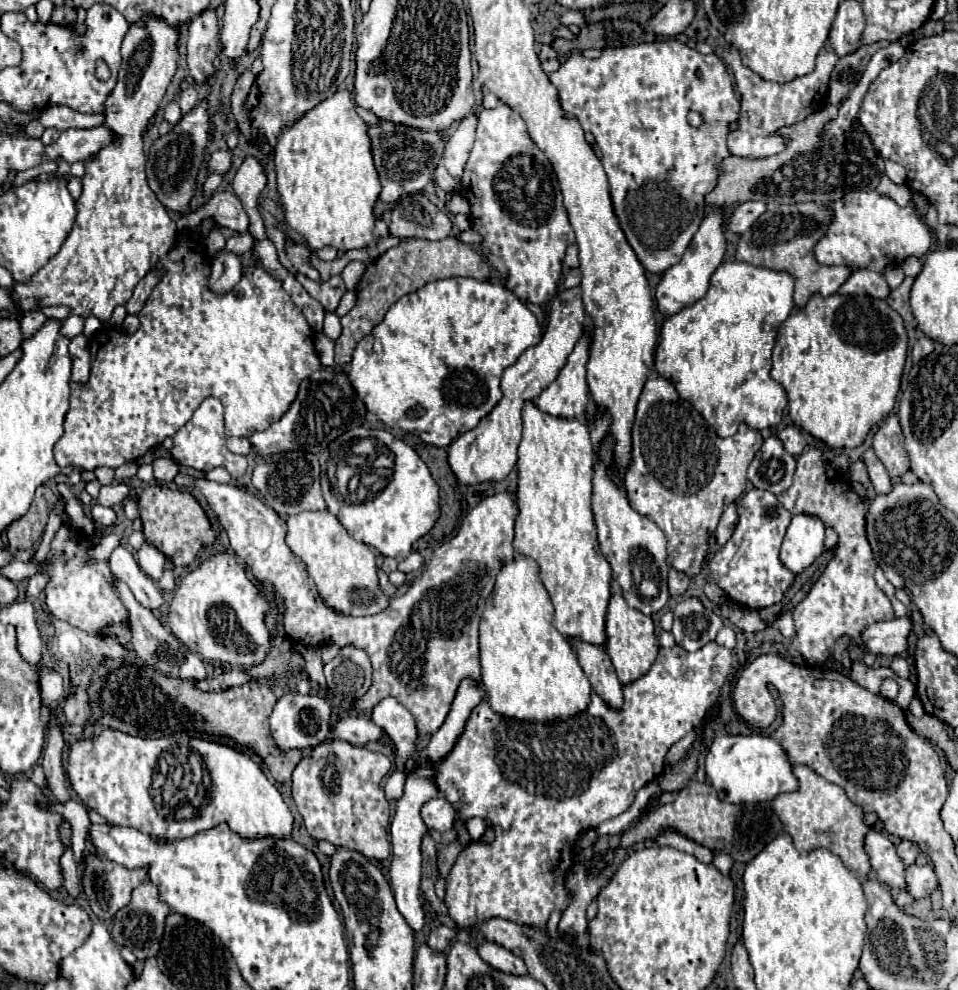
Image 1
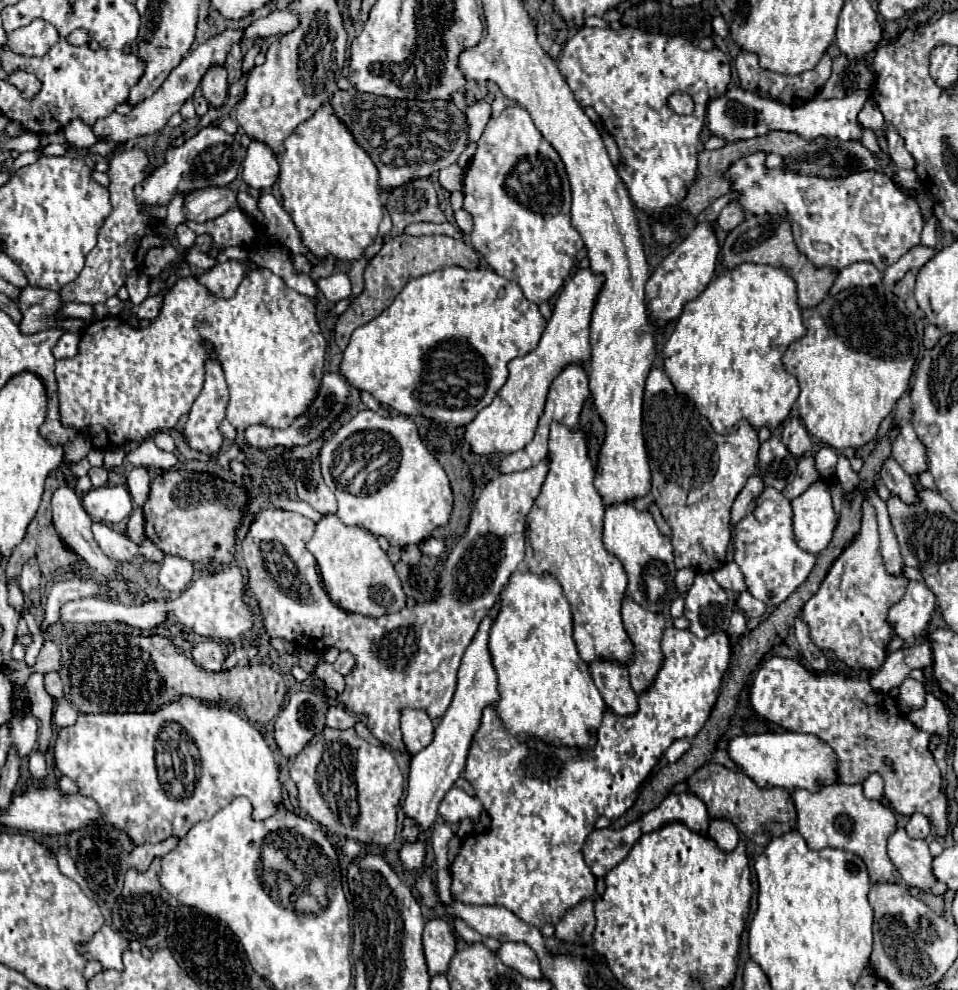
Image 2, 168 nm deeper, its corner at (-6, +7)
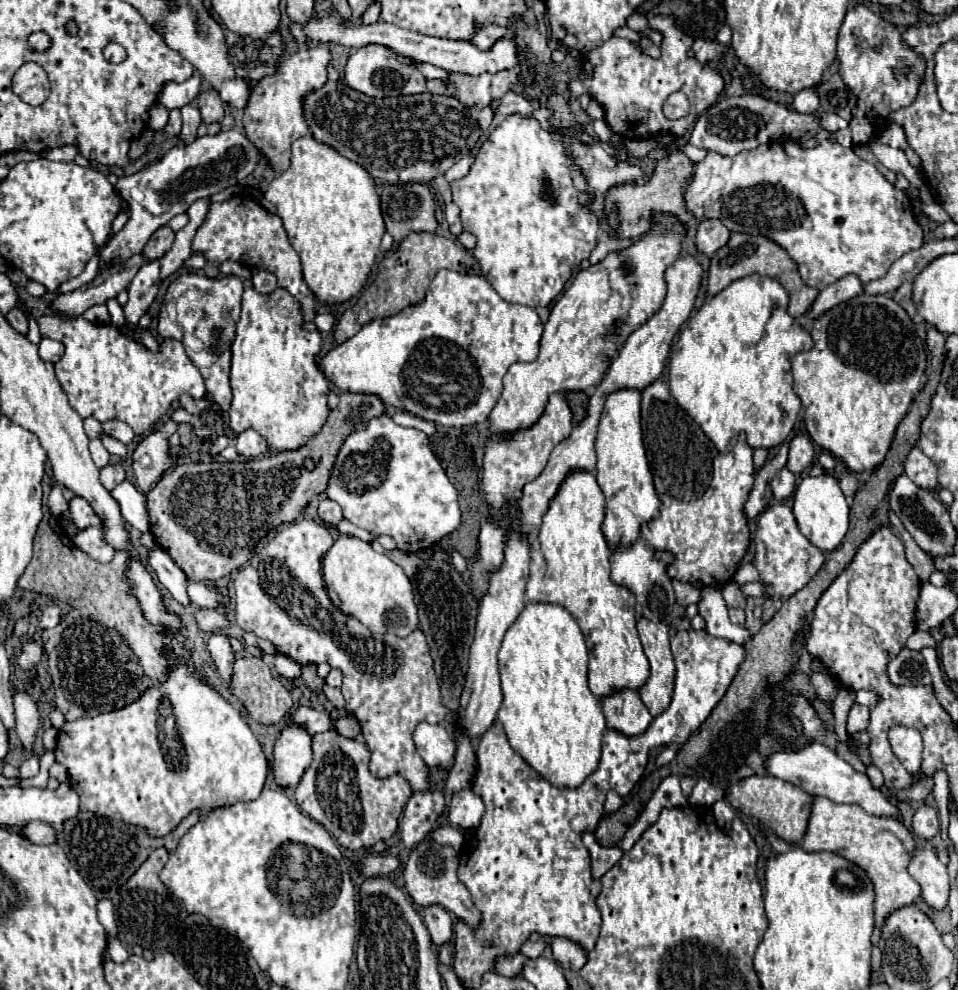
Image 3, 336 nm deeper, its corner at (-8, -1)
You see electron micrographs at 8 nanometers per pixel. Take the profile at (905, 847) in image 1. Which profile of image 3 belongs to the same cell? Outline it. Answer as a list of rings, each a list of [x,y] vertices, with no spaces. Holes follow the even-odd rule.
[[[922,804],[916,814],[914,814],[914,820],[912,820],[912,830],[918,838],[924,838],[924,840],[930,840],[938,830],[940,830],[940,820],[938,820],[938,814],[932,806],[928,804]]]

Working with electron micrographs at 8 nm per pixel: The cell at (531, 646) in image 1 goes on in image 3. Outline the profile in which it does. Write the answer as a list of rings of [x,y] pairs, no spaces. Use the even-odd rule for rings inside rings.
[[[528,602],[518,620],[506,632],[498,652],[498,662],[504,694],[498,720],[504,726],[508,742],[546,782],[558,788],[578,788],[586,776],[598,768],[606,722],[600,698],[596,698],[588,688],[588,650],[576,620],[558,604]]]

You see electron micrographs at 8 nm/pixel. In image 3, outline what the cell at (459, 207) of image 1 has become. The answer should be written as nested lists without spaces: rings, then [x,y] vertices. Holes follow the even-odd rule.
[[[452,202],[452,204],[446,204],[444,206],[444,216],[448,220],[448,226],[450,226],[450,232],[454,236],[458,236],[462,232],[462,224],[460,224],[460,208]]]

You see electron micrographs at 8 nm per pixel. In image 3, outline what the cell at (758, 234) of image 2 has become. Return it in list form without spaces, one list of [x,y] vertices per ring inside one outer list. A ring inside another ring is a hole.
[[[732,234],[728,244],[720,248],[712,258],[710,258],[710,268],[708,268],[708,286],[706,294],[714,296],[720,290],[724,290],[728,284],[732,284],[736,278],[744,278],[750,274],[760,274],[760,276],[770,276],[778,280],[786,292],[788,292],[788,314],[792,318],[800,318],[808,312],[812,306],[814,298],[818,296],[816,288],[806,286],[800,280],[800,274],[796,272],[794,260],[780,248],[778,244],[772,244],[772,240],[764,240],[764,236],[748,236],[748,234]]]

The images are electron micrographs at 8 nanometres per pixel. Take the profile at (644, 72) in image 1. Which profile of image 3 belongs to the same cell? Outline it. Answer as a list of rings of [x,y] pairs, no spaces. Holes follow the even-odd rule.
[[[654,16],[650,18],[650,26],[660,30],[664,36],[660,46],[662,56],[658,60],[642,54],[630,40],[612,36],[604,46],[588,54],[592,76],[570,82],[570,92],[574,98],[580,98],[584,92],[588,92],[596,102],[600,102],[606,110],[608,126],[620,136],[646,138],[660,130],[670,130],[676,136],[684,136],[696,118],[718,100],[720,92],[724,90],[724,80],[718,72],[688,56],[692,38],[676,28],[674,16]],[[678,90],[688,96],[690,112],[680,120],[668,120],[662,114],[662,104],[672,92]]]

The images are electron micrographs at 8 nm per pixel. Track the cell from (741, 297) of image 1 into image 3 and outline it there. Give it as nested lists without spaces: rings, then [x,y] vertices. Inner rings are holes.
[[[760,274],[740,278],[708,300],[684,324],[678,342],[672,346],[668,366],[670,392],[720,452],[730,450],[730,440],[736,440],[740,432],[746,434],[750,448],[774,448],[790,436],[796,424],[802,402],[792,388],[790,360],[794,354],[810,350],[814,342],[808,330],[788,316],[786,306],[788,292],[784,292],[778,280]]]

